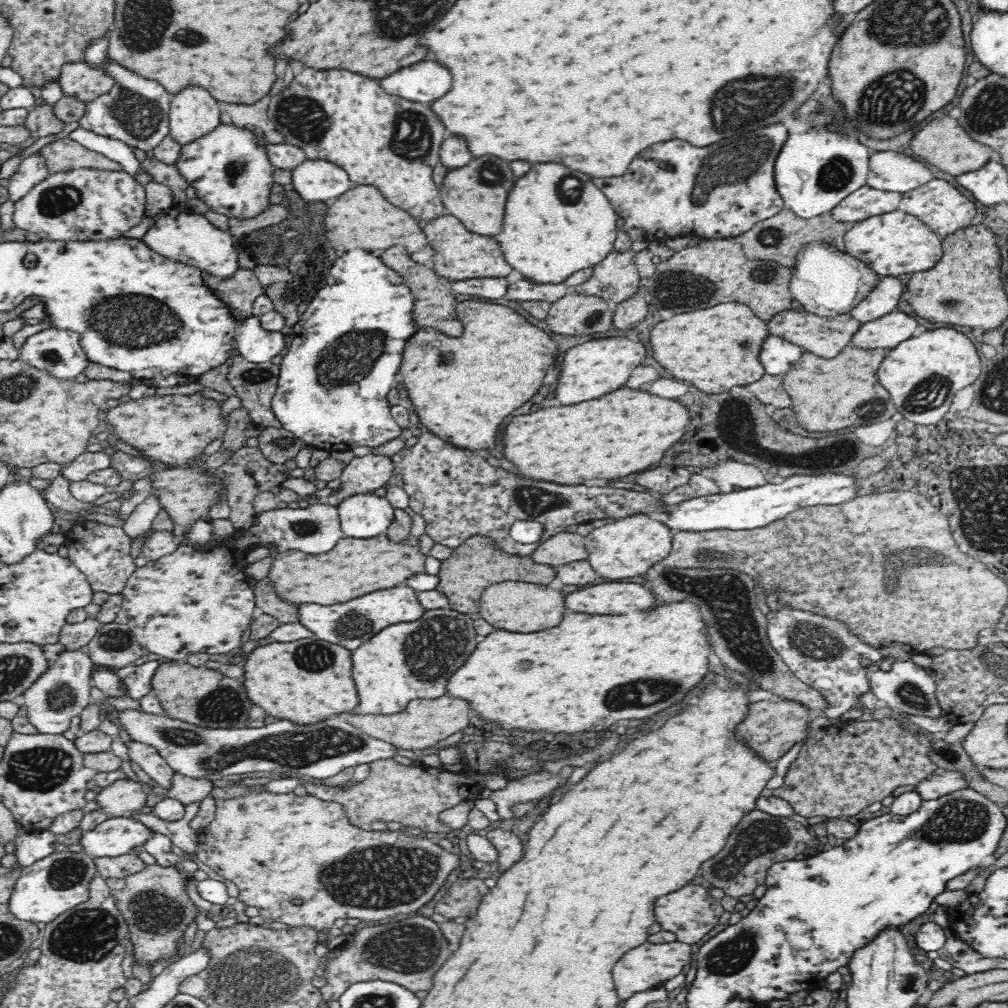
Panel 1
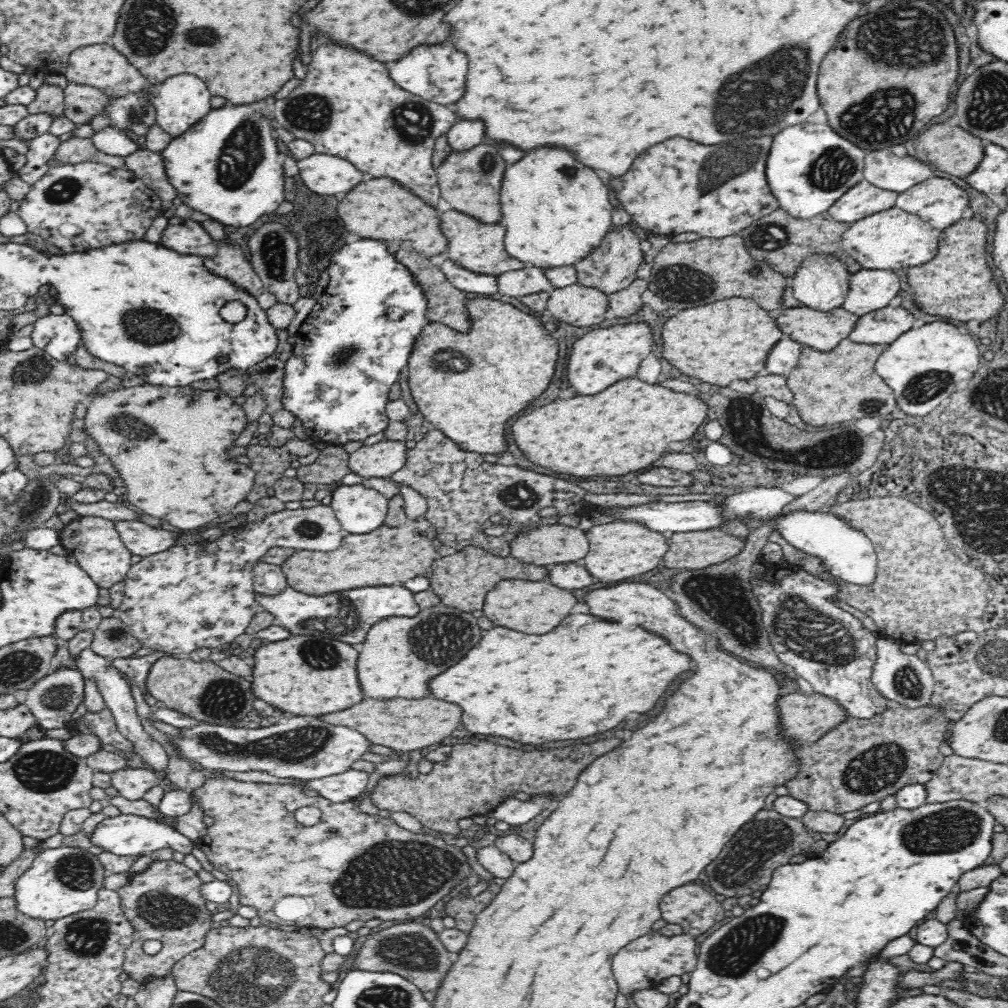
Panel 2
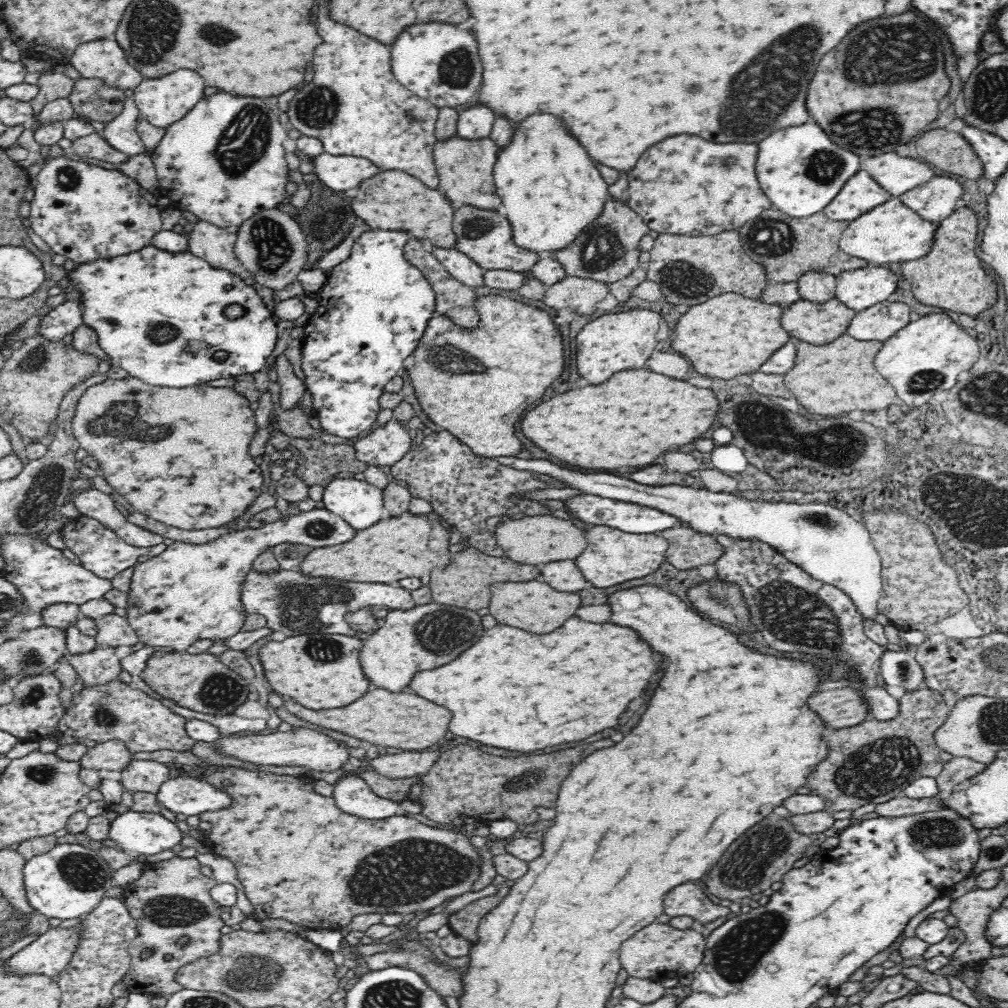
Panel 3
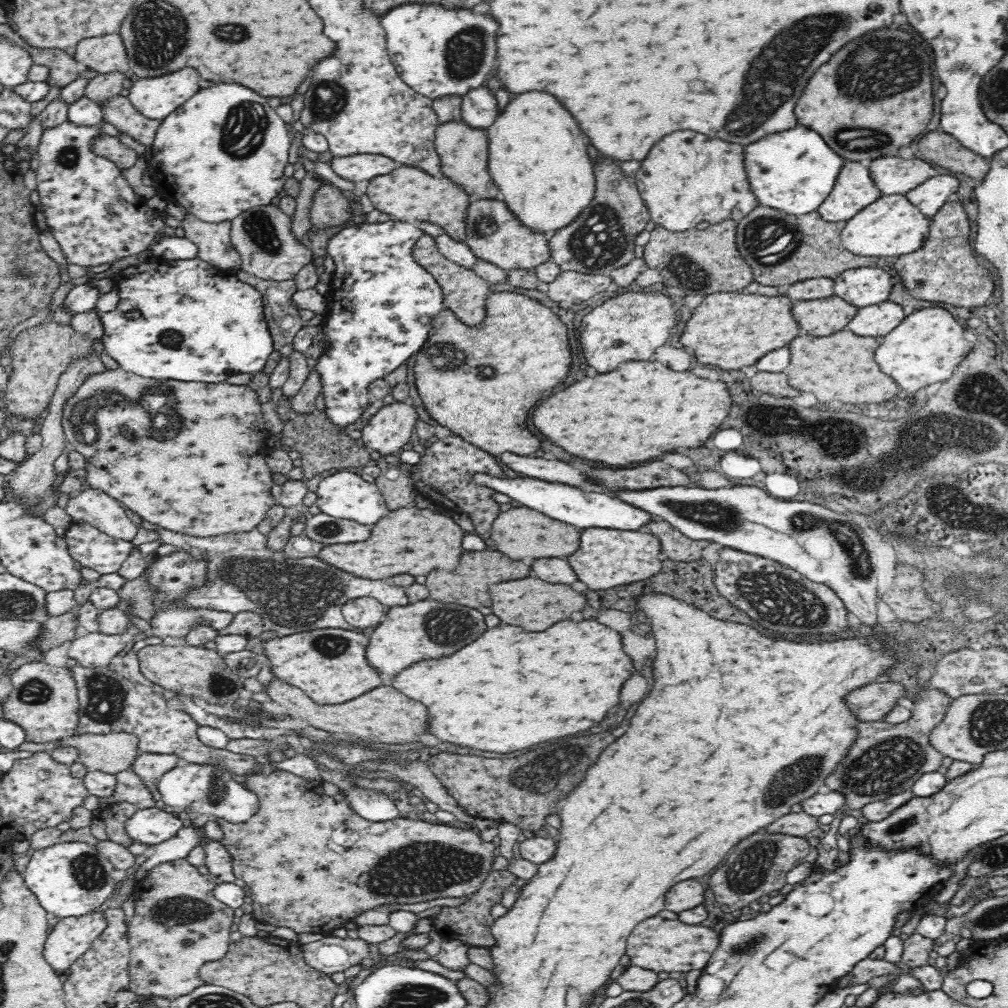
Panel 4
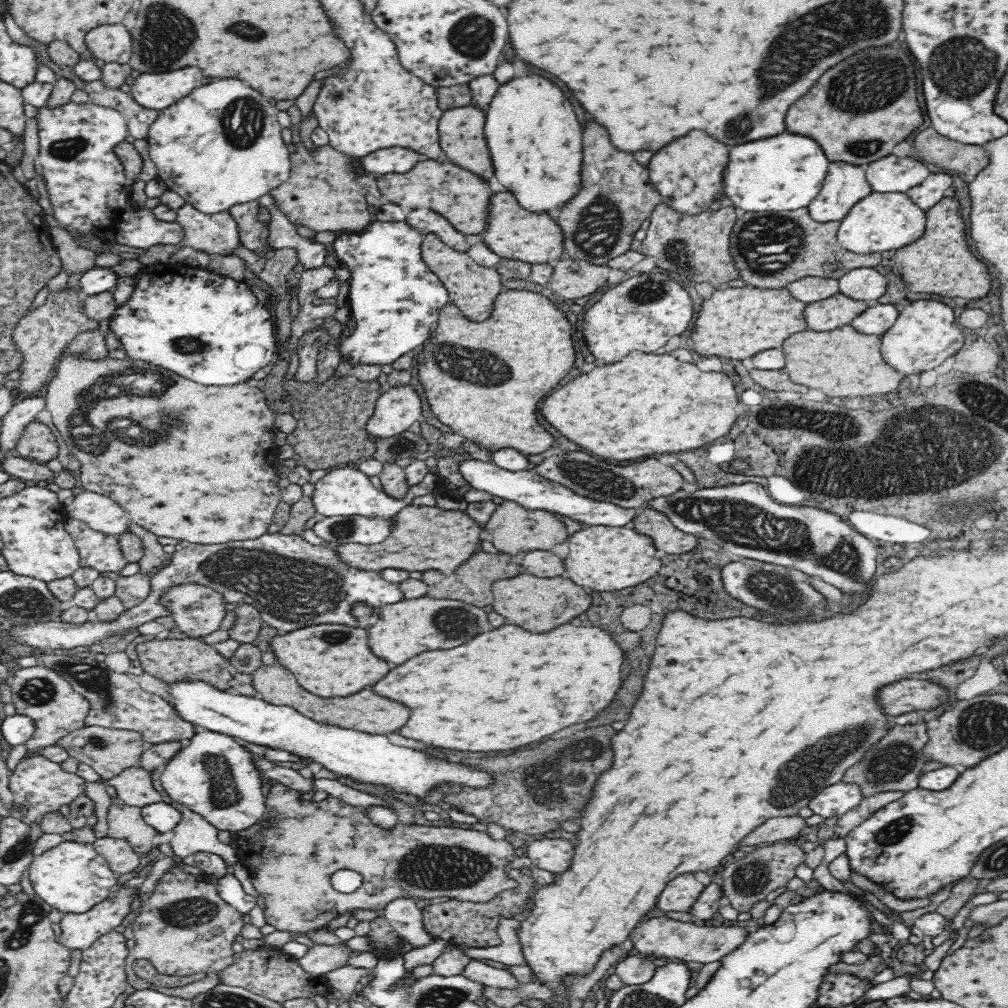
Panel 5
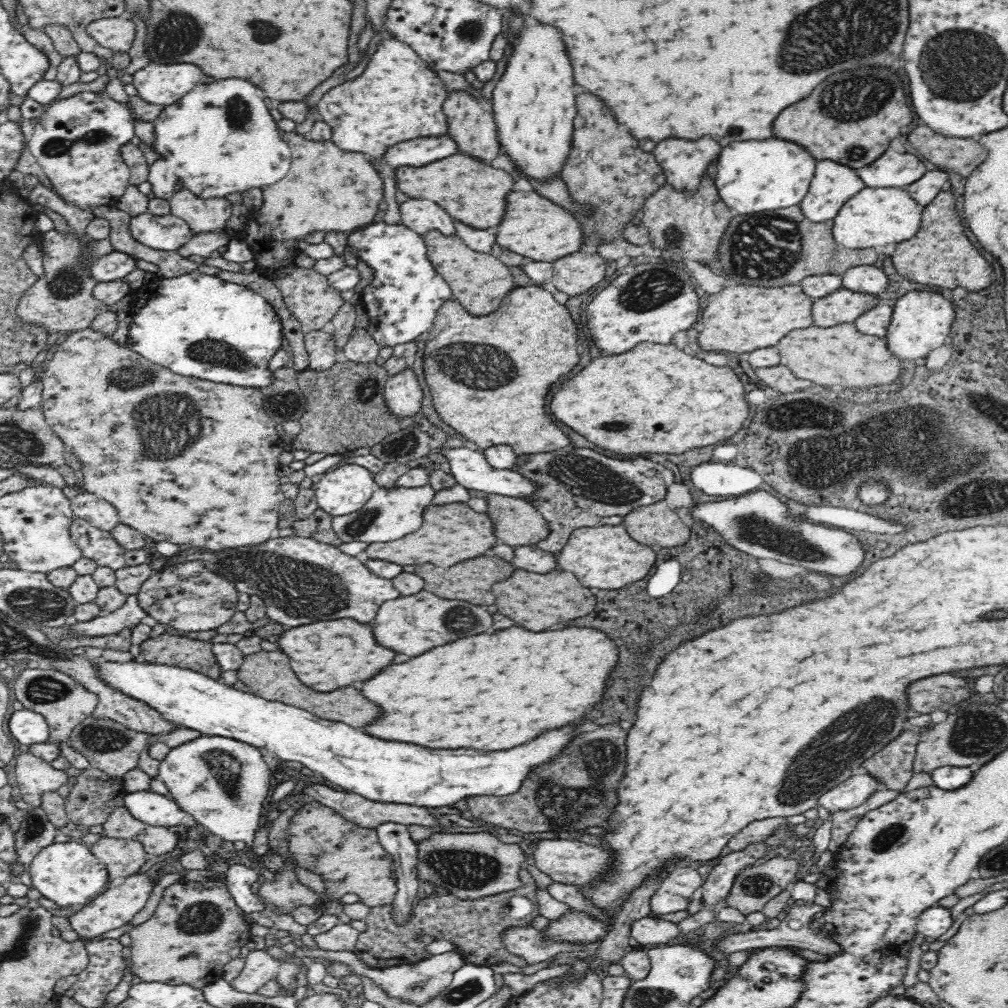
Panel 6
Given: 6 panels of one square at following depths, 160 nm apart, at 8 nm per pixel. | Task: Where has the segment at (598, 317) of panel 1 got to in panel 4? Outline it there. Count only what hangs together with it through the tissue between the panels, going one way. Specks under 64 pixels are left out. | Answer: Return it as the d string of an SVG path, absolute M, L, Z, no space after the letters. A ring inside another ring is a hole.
M561 271L556 280L545 287L546 294L554 302L573 302L584 306L600 292L612 289L612 278L606 275L587 275L574 271Z

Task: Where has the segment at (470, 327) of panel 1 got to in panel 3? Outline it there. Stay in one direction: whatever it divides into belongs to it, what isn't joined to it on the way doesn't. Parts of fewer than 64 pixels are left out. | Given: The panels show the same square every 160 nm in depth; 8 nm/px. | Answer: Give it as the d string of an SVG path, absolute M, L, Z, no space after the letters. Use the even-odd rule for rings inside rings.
M483 295L476 298L474 307L478 311L480 322L472 330L466 330L442 315L432 317L414 349L414 364L408 373L422 411L434 424L451 432L477 456L493 459L513 456L523 450L516 436L516 424L520 422L520 416L562 374L562 338L553 318L546 311L532 305L500 295Z

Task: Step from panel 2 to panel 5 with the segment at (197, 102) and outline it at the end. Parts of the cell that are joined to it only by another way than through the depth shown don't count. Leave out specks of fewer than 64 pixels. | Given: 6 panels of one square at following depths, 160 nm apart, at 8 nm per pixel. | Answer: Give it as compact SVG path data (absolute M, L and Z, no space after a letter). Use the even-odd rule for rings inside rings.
M190 66L169 73L140 73L129 93L140 106L160 112L208 82L198 68Z

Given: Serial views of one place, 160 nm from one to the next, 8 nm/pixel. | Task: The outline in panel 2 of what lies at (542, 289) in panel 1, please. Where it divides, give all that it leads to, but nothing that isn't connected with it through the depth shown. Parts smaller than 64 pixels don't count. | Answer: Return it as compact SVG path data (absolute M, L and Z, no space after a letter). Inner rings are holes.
M525 266L520 270L503 272L497 276L499 294L520 298L529 294L548 292L556 289L548 277L534 266Z

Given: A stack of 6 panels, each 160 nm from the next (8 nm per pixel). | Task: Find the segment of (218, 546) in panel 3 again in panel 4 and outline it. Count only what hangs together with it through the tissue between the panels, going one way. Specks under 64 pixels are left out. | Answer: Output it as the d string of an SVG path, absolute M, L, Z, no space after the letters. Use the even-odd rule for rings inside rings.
M320 513L308 518L304 525L297 527L297 530L317 543L331 545L362 542L370 536L371 528L372 526L363 526L352 520ZM178 548L177 551L169 555L158 556L154 561L149 562L143 573L144 577L148 581L152 595L158 596L158 600L163 603L160 608L154 609L154 614L147 619L149 622L149 629L146 631L148 636L158 638L160 642L168 636L184 640L187 634L198 625L208 625L219 632L232 622L234 614L231 612L202 607L194 608L185 604L185 598L190 591L199 589L210 582L207 575L208 571L209 560L194 558L183 548Z

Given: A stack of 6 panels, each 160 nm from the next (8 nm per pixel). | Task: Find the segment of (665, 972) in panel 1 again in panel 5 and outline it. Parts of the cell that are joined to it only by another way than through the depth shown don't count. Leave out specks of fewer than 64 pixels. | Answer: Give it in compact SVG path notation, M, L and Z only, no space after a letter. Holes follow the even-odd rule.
M663 916L642 920L631 933L630 940L633 943L633 949L646 957L663 958L668 961L678 960L682 963L700 962L704 965L719 961L724 954L732 952L748 932L749 928L706 926L697 921L678 922Z

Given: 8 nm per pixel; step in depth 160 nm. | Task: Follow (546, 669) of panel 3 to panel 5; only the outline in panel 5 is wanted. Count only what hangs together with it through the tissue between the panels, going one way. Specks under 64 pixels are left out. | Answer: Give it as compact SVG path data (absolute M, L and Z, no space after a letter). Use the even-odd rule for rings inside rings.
M506 624L494 632L480 634L468 644L452 650L430 650L394 668L374 690L412 708L408 724L398 732L438 748L490 752L510 750L536 742L566 726L588 722L604 710L620 688L622 650L614 638L596 626L562 624L546 634L532 634L520 626Z

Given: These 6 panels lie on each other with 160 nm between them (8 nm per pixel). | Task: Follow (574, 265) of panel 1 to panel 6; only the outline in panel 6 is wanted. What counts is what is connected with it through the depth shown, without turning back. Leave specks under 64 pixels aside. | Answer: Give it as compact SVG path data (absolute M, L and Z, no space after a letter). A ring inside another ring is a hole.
M532 24L520 32L520 44L510 46L506 64L492 83L491 112L496 125L496 138L500 152L506 154L514 168L522 170L528 178L540 183L551 183L561 176L571 151L574 118L576 118L576 98L572 66L564 52L562 36L558 28L548 24Z

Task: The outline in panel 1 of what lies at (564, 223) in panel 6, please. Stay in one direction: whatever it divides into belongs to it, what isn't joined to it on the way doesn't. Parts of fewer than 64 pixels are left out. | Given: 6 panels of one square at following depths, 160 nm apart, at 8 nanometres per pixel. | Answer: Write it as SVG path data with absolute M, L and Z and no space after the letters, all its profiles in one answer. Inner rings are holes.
M446 214L422 224L422 233L426 235L430 248L434 249L432 269L442 280L456 282L475 278L504 278L512 272L495 237L468 231L455 216Z

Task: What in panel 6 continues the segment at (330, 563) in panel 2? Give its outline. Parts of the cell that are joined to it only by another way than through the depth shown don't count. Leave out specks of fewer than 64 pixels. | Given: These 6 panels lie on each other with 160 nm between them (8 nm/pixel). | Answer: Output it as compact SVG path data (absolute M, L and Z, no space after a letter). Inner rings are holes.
M467 503L430 504L424 508L422 516L422 528L418 528L414 534L392 542L372 543L362 551L361 557L391 562L402 567L432 562L440 568L450 568L462 560L482 556L496 542L490 515L475 512Z

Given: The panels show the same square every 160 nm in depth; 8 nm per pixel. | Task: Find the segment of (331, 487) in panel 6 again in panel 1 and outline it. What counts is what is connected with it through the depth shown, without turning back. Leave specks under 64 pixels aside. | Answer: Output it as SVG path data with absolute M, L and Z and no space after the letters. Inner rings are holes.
M375 494L352 495L339 506L339 522L346 537L369 539L384 535L396 518L391 502Z

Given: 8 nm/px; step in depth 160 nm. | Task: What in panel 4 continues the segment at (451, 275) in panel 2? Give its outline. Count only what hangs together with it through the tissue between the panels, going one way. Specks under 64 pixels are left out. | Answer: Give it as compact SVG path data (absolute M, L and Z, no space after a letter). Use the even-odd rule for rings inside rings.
M421 222L419 224L420 230L422 230L423 233L434 237L436 248L446 259L456 263L456 265L460 267L473 270L477 258L464 241L454 241L452 237L446 234L446 231L438 228L438 226L434 226L434 224L428 222Z

